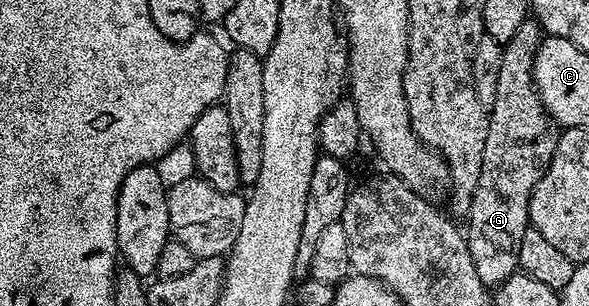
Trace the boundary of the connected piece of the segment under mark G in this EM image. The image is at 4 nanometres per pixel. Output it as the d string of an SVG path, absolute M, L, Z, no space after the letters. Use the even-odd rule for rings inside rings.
M530 17L519 25L515 37L503 47L503 65L499 65L499 85L495 89L495 105L489 111L489 128L487 141L483 141L483 169L479 169L479 185L475 185L473 200L467 212L469 231L467 240L471 261L475 273L486 289L500 288L512 275L519 271L519 245L523 241L523 233L530 226L529 198L539 178L537 167L537 151L533 146L545 135L545 130L551 127L547 120L545 108L537 96L533 86L533 54L541 44L543 32L541 24Z

